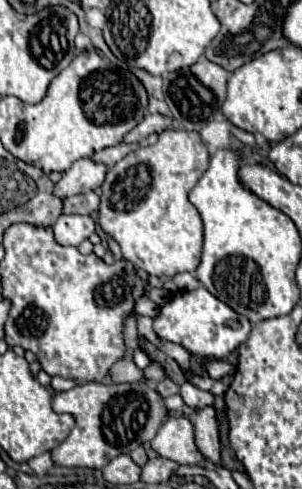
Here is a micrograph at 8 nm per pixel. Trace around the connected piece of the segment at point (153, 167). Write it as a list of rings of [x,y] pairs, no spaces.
[[[167,129],[159,135],[155,145],[137,149],[123,157],[115,167],[109,169],[107,179],[101,187],[99,223],[105,233],[111,233],[119,243],[125,259],[135,263],[137,269],[157,277],[173,277],[175,273],[195,271],[201,261],[201,215],[189,201],[189,191],[195,187],[199,177],[209,167],[209,153],[197,131],[175,131]]]

